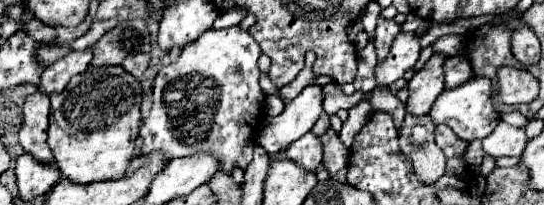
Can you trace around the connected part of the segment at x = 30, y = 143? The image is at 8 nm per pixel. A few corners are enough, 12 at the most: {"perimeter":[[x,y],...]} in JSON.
{"perimeter":[[26,97],[20,145],[38,161],[54,159],[46,145],[50,97]]}

